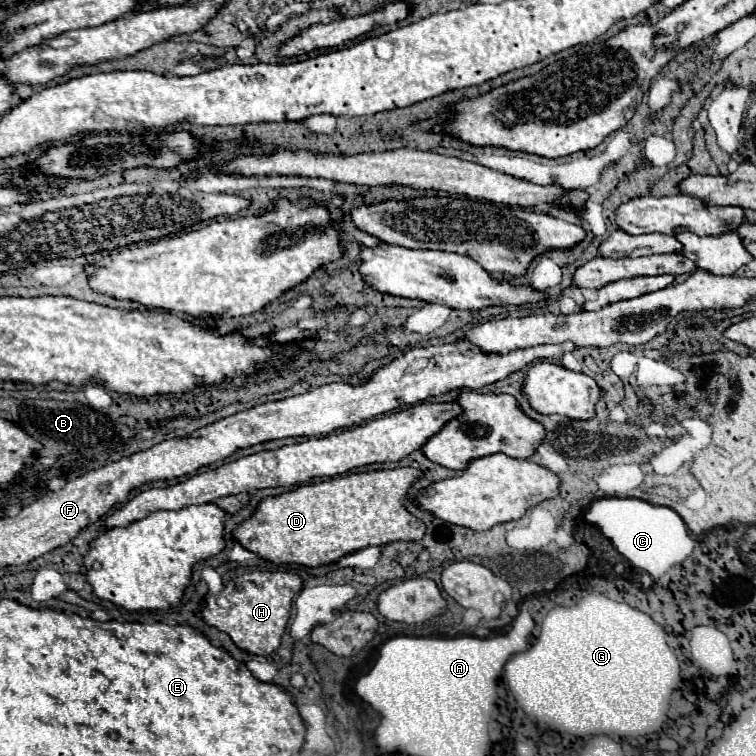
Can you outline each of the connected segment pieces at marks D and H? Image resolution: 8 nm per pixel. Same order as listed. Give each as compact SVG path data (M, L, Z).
M392 468L336 476L298 490L260 500L256 512L234 528L234 538L250 552L274 564L322 566L368 546L396 540L422 540L424 522L404 508L404 494L422 476L416 468Z
M246 572L232 582L228 582L218 594L208 594L198 610L198 616L208 624L218 628L220 632L226 632L234 644L248 652L258 656L272 654L282 640L282 634L286 630L292 598L300 592L302 578L298 574L290 572Z

